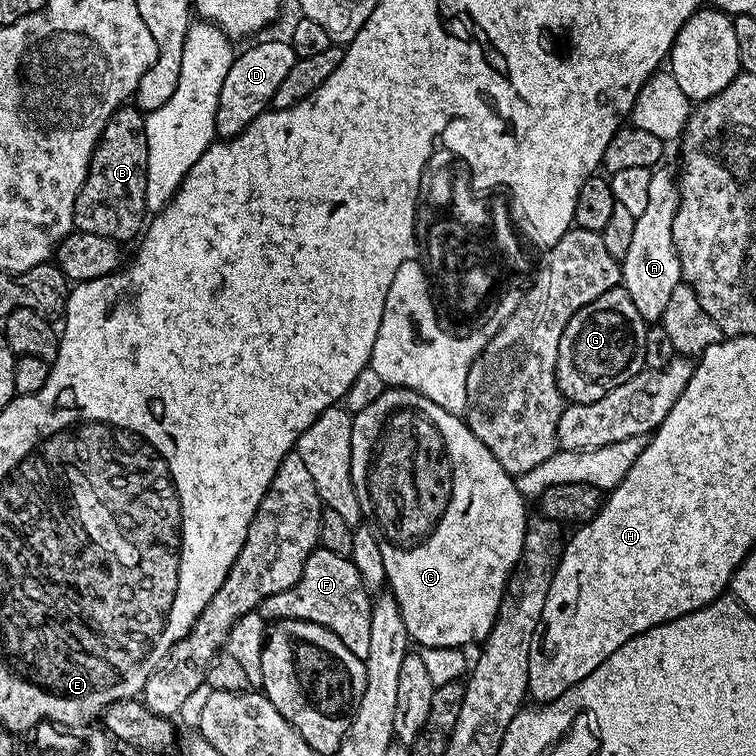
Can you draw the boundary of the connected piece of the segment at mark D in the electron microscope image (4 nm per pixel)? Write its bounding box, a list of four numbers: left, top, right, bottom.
[215,40,297,139]

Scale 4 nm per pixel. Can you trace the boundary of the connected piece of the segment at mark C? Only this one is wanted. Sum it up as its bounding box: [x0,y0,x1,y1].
[350,386,530,650]

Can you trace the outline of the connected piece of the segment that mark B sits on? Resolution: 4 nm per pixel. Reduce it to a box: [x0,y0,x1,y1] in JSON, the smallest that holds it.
[72,106,148,242]

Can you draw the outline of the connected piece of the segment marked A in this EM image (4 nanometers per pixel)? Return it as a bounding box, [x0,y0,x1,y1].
[620,166,682,322]

